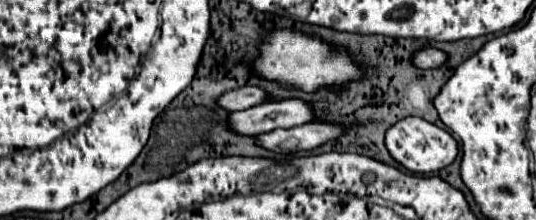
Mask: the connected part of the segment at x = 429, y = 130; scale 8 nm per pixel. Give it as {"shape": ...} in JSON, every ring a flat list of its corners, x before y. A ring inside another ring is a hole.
{"shape":[[406,117,398,121,394,127,388,129,386,133,386,147,390,155,408,171,412,173,434,173,444,167,448,167,456,155,458,155,458,145,450,133,444,129,420,119,420,117]]}

